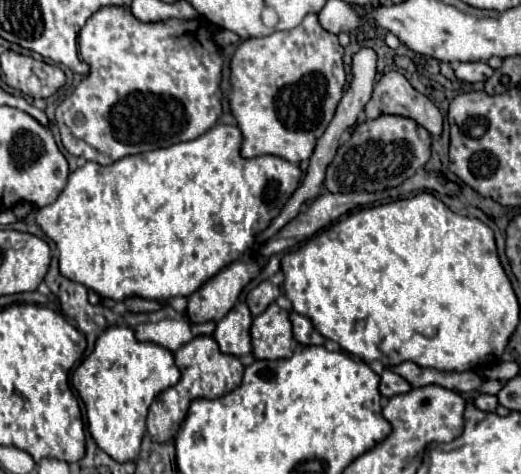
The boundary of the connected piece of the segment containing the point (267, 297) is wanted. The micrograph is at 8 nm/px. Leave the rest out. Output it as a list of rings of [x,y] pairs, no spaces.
[[[262,281],[258,287],[254,287],[254,289],[248,293],[246,303],[248,303],[252,315],[256,317],[256,315],[264,313],[266,307],[268,307],[270,303],[274,303],[280,295],[282,295],[282,291],[280,291],[278,285],[272,285],[270,281]]]

